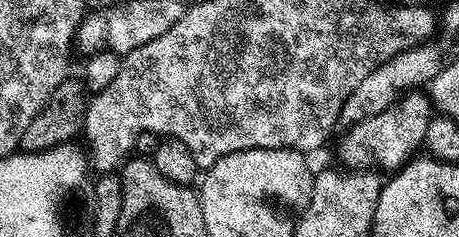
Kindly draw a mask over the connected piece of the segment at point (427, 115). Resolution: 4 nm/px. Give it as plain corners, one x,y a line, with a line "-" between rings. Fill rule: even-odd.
416,90
402,96
389,110
365,118
357,126
348,129
344,134
339,152
343,155
342,163
353,170
398,170
416,155
418,148
424,147
429,122
433,115
433,105
426,91

